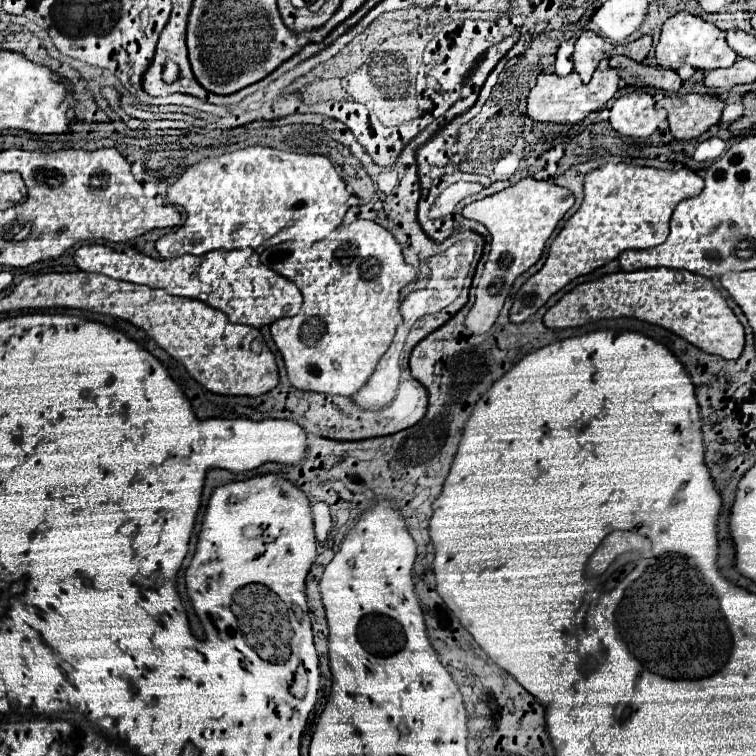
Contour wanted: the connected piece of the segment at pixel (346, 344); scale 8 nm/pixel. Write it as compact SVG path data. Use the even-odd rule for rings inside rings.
M355 220L349 226L339 226L327 238L317 242L281 242L261 254L261 262L293 280L303 294L299 314L281 318L271 324L271 336L283 354L289 382L305 392L325 392L353 396L375 372L377 362L387 352L397 326L403 322L399 312L399 290L417 280L417 270L403 260L401 246L393 234L373 220Z

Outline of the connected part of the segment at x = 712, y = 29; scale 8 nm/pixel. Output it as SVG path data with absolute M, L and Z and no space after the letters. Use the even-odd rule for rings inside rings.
M675 14L671 16L661 30L661 38L655 48L657 64L663 68L677 70L681 64L689 64L693 68L701 68L705 72L715 68L727 68L737 60L737 54L727 46L725 32L719 30L715 24L705 22L693 14Z

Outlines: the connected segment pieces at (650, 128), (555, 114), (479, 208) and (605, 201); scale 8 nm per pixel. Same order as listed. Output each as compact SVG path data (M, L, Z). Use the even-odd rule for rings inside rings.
M635 90L617 98L611 106L609 122L623 136L651 136L665 120L665 112L655 106L655 98Z
M601 60L589 84L583 84L581 78L571 72L567 76L539 74L535 88L527 96L527 116L535 122L555 122L555 124L577 124L587 118L591 112L601 110L619 90L619 76L609 66L607 60Z
M523 178L517 184L495 192L487 198L481 198L477 202L471 202L463 208L463 216L477 220L487 226L491 232L491 258L487 258L477 292L475 292L475 304L469 310L465 318L465 328L471 332L487 332L493 322L497 320L505 298L511 292L511 286L519 274L529 270L539 256L543 254L545 242L553 234L559 220L565 216L565 212L573 206L575 198L571 190L557 186L553 180L535 180L535 178Z
M605 164L591 170L585 176L583 204L553 240L543 268L515 294L509 310L511 322L525 322L565 284L615 260L623 250L645 250L665 242L675 206L685 198L697 196L701 190L703 178L689 168L662 170L633 164Z

